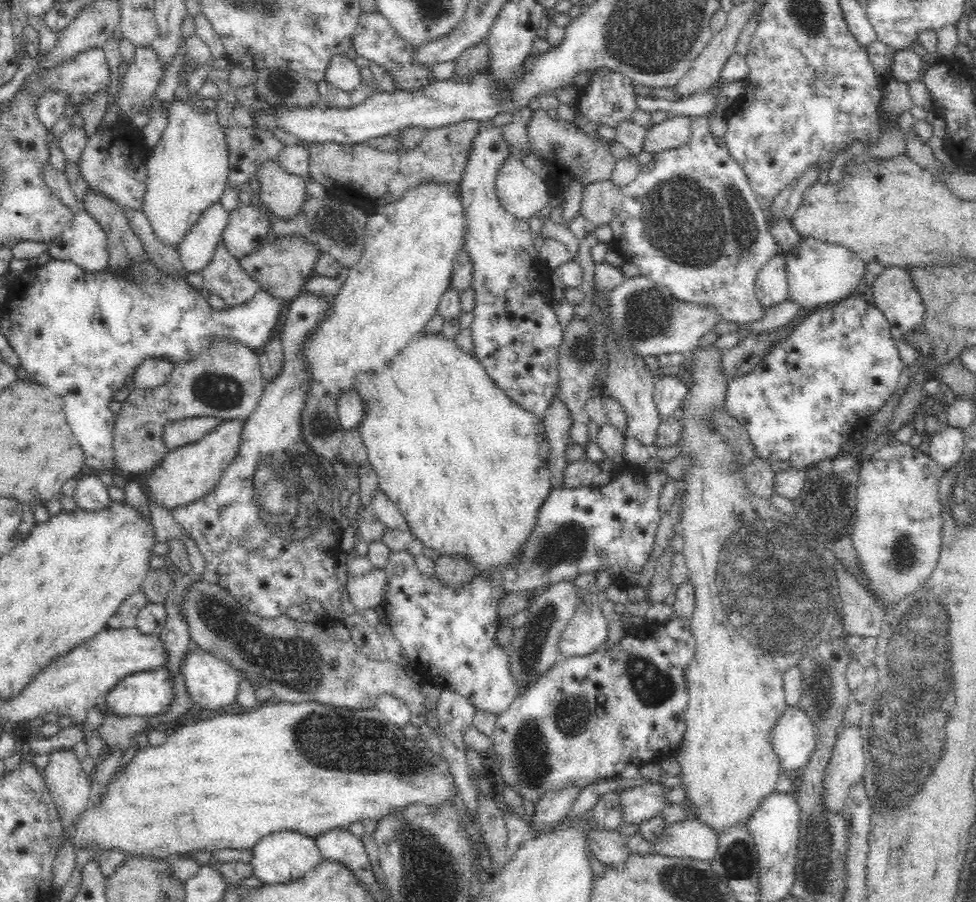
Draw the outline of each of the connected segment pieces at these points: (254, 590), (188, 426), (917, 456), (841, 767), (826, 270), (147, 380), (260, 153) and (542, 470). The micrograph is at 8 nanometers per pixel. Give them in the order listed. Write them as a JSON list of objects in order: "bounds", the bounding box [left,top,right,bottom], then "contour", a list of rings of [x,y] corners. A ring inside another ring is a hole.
[{"bounds":[172,290,351,619],"contour":[[[304,290],[300,291],[298,296],[290,299],[284,325],[278,332],[284,351],[282,372],[274,381],[270,382],[270,384],[265,384],[262,397],[257,403],[257,408],[253,414],[248,416],[248,419],[243,424],[238,454],[235,455],[232,463],[224,470],[212,491],[200,497],[200,500],[196,502],[183,507],[174,508],[172,512],[174,521],[182,525],[188,536],[195,541],[204,557],[204,572],[202,572],[199,580],[209,582],[211,585],[220,586],[220,588],[226,590],[226,592],[234,597],[246,610],[262,618],[276,618],[285,615],[286,610],[291,606],[302,605],[306,602],[320,602],[322,606],[321,610],[326,612],[326,616],[331,616],[336,619],[342,619],[343,616],[340,607],[343,586],[338,584],[338,578],[336,578],[336,548],[338,548],[338,544],[340,544],[340,532],[342,532],[342,528],[340,528],[338,524],[343,524],[344,522],[341,506],[346,507],[349,504],[349,497],[351,495],[345,487],[341,489],[341,487],[334,482],[334,478],[339,471],[338,466],[324,458],[318,457],[312,450],[308,449],[307,445],[302,441],[302,437],[299,436],[299,418],[304,402],[304,385],[302,380],[302,365],[298,362],[298,344],[302,342],[303,336],[310,331],[310,328],[318,322],[318,316],[326,310],[326,306],[330,306],[331,300],[332,299],[324,299],[324,297],[316,297]]]},{"bounds":[165,416,222,451],"contour":[[[214,416],[188,417],[166,426],[165,443],[170,451],[204,438],[222,426],[222,420]]]},{"bounds":[852,438,945,606],"contour":[[[895,438],[888,444],[880,446],[874,456],[861,462],[857,480],[857,511],[852,542],[857,550],[861,567],[869,575],[869,586],[875,592],[873,596],[880,604],[890,606],[918,590],[938,562],[940,552],[940,532],[942,532],[942,516],[938,501],[938,482],[945,470],[930,457],[922,454],[917,448],[902,443]],[[876,462],[886,462],[886,469],[879,470]]]},{"bounds":[825,722,865,810],"contour":[[[846,722],[852,723],[851,726],[844,726],[838,733],[832,758],[829,762],[829,768],[826,769],[826,778],[825,778],[825,789],[826,789],[826,796],[828,798],[829,806],[832,806],[835,810],[843,810],[845,807],[845,800],[848,798],[848,790],[850,790],[850,786],[854,784],[854,782],[862,781],[862,776],[865,770],[865,760],[864,760],[864,753],[863,753],[863,736],[861,735],[861,728],[859,727],[858,722]]]},{"bounds":[782,236,866,313],"contour":[[[801,236],[790,250],[782,252],[782,270],[786,273],[787,300],[807,313],[855,294],[858,283],[866,272],[864,262],[852,251],[840,245],[822,242],[813,236]]]},{"bounds":[133,355,175,388],"contour":[[[151,355],[136,366],[133,374],[135,387],[150,388],[166,383],[175,362],[165,355]]]},{"bounds":[224,124,284,190],"contour":[[[233,124],[224,129],[228,149],[227,188],[240,190],[247,177],[266,161],[274,161],[284,147],[272,133],[258,127],[238,127]]]},{"bounds":[355,333,551,581],"contour":[[[420,333],[416,337],[412,337],[406,348],[403,348],[399,356],[395,358],[395,362],[385,366],[383,373],[377,377],[362,377],[361,380],[362,382],[358,382],[355,390],[366,401],[368,410],[366,410],[364,420],[360,422],[360,426],[357,428],[367,449],[367,460],[376,471],[379,488],[387,494],[387,497],[403,514],[413,538],[422,540],[424,546],[436,550],[438,556],[462,557],[466,561],[470,561],[470,566],[474,569],[475,580],[482,577],[482,580],[493,581],[494,573],[501,573],[502,569],[513,569],[521,557],[522,549],[529,541],[530,534],[538,526],[540,508],[551,493],[549,481],[550,446],[546,430],[542,426],[542,419],[513,403],[502,390],[499,390],[498,386],[494,385],[486,373],[486,369],[478,364],[474,355],[466,354],[460,350],[454,339],[446,339],[441,333],[428,335]]]}]

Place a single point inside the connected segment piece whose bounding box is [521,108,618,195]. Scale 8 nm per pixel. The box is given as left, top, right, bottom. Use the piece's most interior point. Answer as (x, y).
(570, 153)

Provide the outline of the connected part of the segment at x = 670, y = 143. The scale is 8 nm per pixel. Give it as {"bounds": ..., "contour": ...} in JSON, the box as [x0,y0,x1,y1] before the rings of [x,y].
{"bounds":[642,115,690,154],"contour":[[[671,115],[660,123],[652,123],[644,136],[642,150],[650,154],[669,152],[680,144],[686,144],[690,138],[690,121],[686,118],[686,115]]]}

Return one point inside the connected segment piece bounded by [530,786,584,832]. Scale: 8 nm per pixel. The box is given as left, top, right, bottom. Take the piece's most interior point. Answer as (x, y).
(555, 805)

